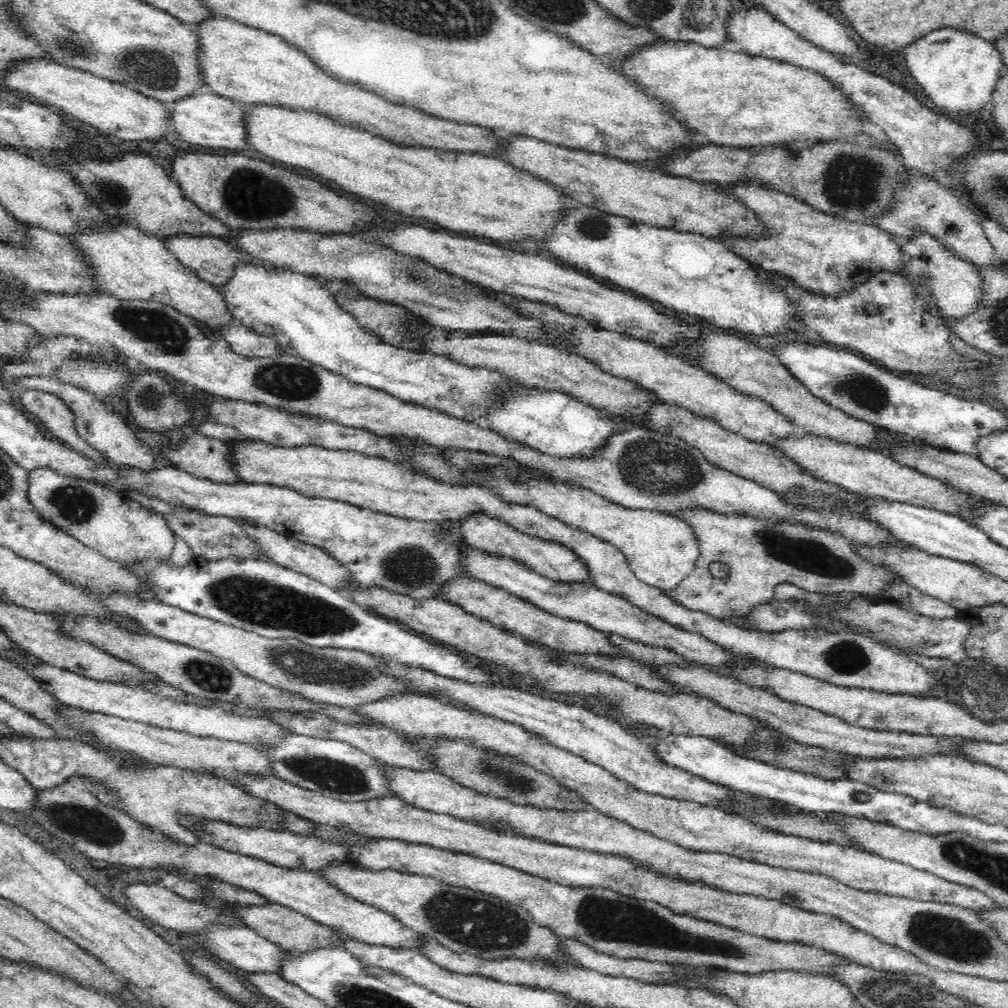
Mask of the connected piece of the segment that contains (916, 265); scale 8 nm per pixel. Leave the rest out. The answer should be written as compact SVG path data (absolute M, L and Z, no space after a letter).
M927 234L916 236L914 240L898 238L898 243L905 251L905 263L911 275L930 275L934 279L933 293L942 313L950 317L961 317L976 308L981 294L981 281L976 273L976 266L952 256L937 240Z

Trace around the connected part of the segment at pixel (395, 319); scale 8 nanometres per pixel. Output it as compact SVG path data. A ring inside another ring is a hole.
M314 277L317 277L317 281L323 289L335 299L340 310L354 317L356 324L364 332L379 338L379 340L388 346L395 346L396 348L418 353L424 353L424 350L429 349L426 346L426 338L429 337L429 326L426 326L428 322L420 315L412 313L412 311L406 309L405 306L398 305L398 303L391 303L370 297L370 295L364 293L354 283L346 281L346 279Z

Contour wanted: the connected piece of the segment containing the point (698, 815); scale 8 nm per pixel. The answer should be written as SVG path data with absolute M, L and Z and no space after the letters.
M404 694L397 698L386 698L369 705L352 707L352 709L364 713L366 717L382 721L390 729L414 735L415 738L445 735L447 738L472 739L475 746L496 751L498 754L520 757L522 761L534 765L536 769L545 771L546 774L554 775L560 782L565 782L570 788L582 793L592 808L598 809L602 814L623 820L634 828L648 831L658 838L693 851L730 854L736 858L774 867L820 873L866 892L874 891L923 901L943 902L974 911L993 909L996 906L993 900L980 890L948 882L930 872L918 870L894 859L884 858L866 850L847 849L833 842L822 844L809 838L786 836L773 830L760 830L745 818L740 818L736 814L726 814L714 805L642 792L630 786L628 781L616 778L616 775L602 766L588 762L552 744L546 745L542 741L535 741L535 738L518 724L446 706L430 698L429 695Z

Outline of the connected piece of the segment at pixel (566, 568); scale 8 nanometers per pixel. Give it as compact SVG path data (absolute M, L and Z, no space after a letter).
M483 514L462 520L460 533L464 544L488 556L521 562L527 569L550 580L571 585L592 585L593 580L590 578L588 563L569 546L562 545L562 543L544 541L531 537L529 534L522 534L511 526Z

